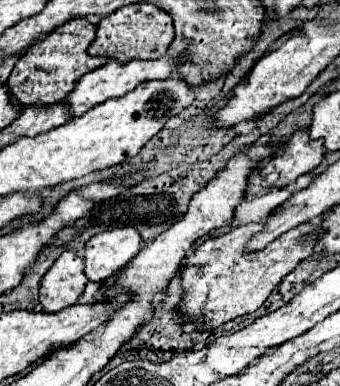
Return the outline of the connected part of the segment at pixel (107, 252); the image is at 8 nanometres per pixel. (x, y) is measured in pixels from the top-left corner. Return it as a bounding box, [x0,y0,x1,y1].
[85,227,141,281]

